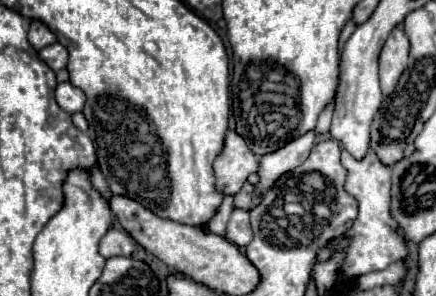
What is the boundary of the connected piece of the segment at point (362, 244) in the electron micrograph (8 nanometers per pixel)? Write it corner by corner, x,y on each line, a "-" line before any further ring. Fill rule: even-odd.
342,150
342,166
348,170
346,190
358,200
358,218
352,228
346,232
352,236
352,244
346,250
346,262
342,266
342,276
348,280
358,278
360,274
384,270
390,262
400,260
406,256
406,244
398,234
396,220
390,214
390,174
392,168
382,164
374,150
368,150
366,158
356,160
350,152

